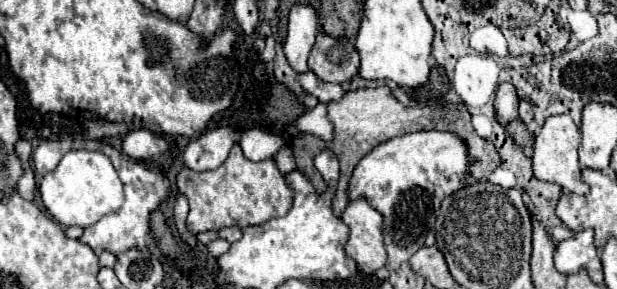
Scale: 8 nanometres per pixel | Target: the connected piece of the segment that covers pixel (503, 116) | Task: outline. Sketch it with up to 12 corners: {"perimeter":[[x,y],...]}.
{"perimeter":[[500,83],[494,99],[502,127],[518,117],[518,95],[512,83]]}

